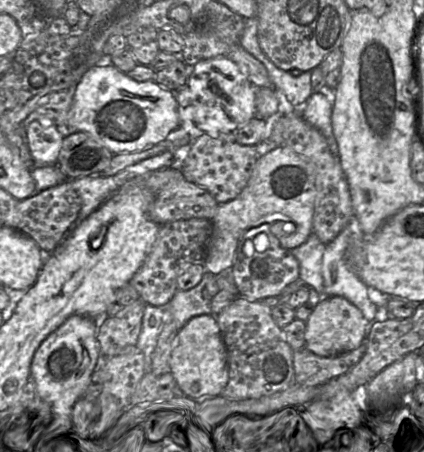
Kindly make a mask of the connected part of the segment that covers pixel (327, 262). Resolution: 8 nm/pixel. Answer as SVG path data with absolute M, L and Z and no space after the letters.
M354 219L330 243L322 260L324 296L341 296L355 305L370 323L376 319L377 306L368 296L368 287L352 270L347 260L352 230L359 228Z

